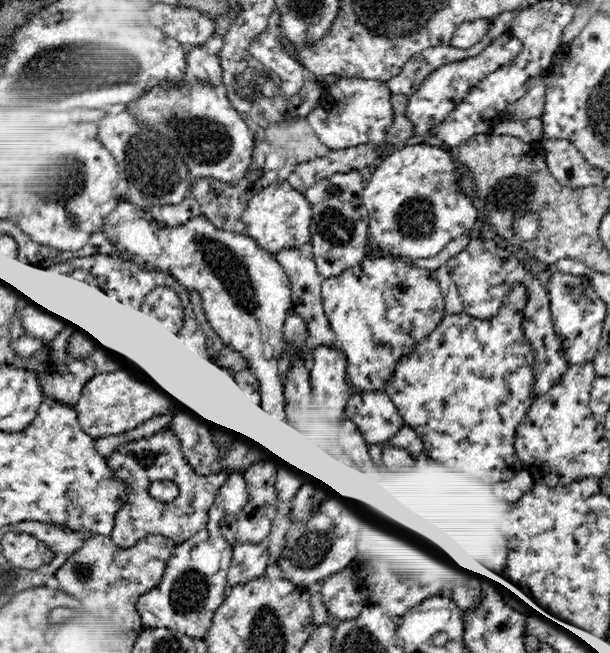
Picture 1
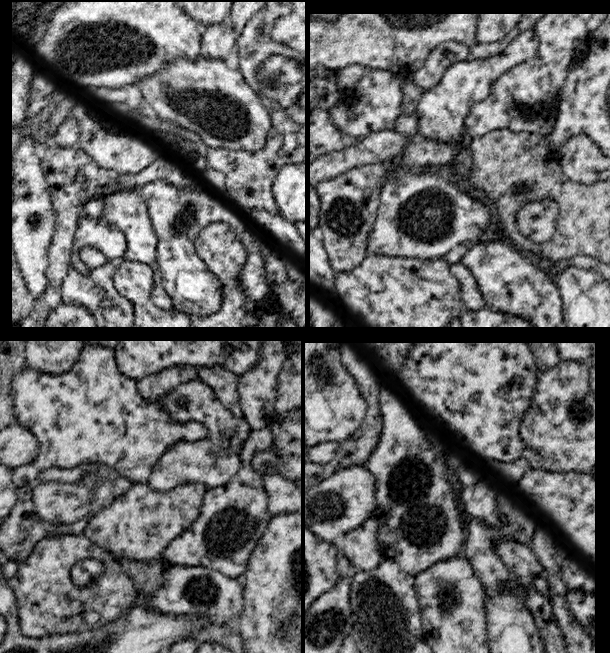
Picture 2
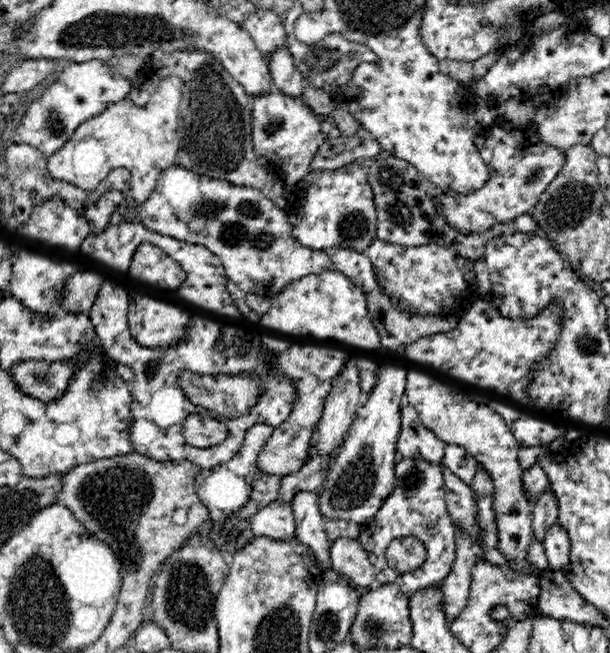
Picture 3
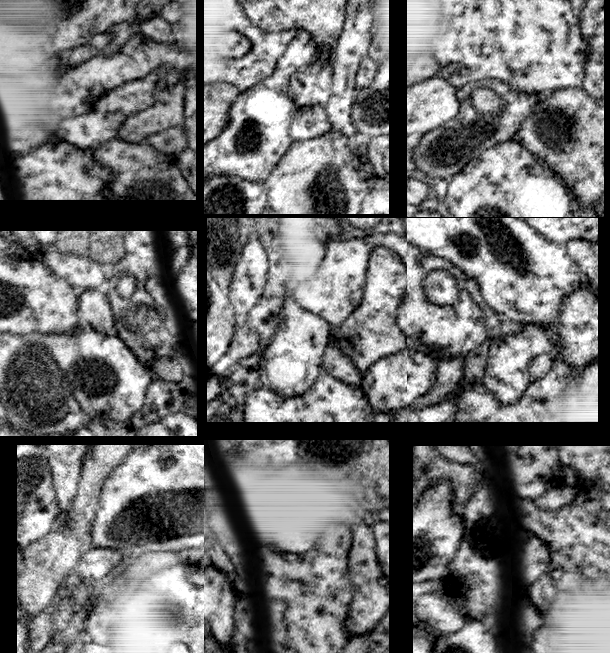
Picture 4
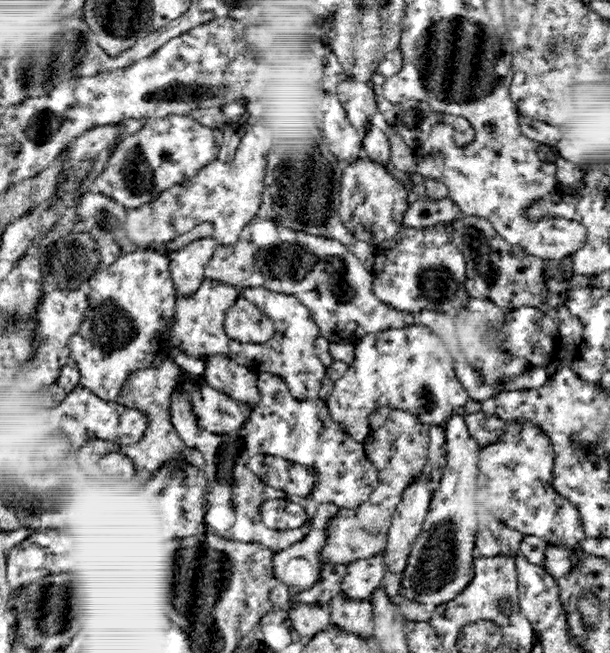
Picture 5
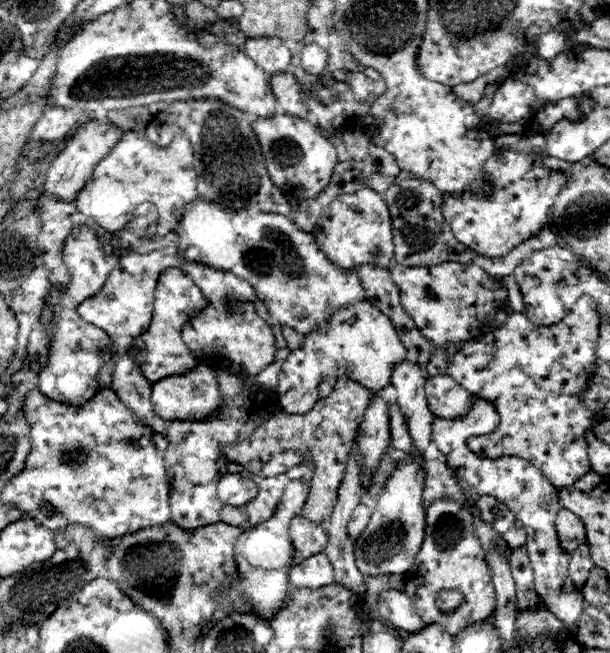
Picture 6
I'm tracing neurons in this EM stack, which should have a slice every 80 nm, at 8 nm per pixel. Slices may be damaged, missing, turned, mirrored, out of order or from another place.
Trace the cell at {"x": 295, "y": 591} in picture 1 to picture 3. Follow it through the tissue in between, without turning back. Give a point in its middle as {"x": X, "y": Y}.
{"x": 264, "y": 612}

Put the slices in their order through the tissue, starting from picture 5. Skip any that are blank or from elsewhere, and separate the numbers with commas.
5, 3, 6, 4, 1, 2

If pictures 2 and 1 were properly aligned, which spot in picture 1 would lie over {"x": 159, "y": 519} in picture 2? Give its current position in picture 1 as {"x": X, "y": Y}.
{"x": 125, "y": 572}

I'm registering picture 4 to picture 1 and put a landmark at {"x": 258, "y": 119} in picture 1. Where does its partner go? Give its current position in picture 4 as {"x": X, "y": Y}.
{"x": 145, "y": 353}

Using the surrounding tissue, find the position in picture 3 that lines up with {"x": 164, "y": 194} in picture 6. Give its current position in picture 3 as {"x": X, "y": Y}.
{"x": 142, "y": 158}

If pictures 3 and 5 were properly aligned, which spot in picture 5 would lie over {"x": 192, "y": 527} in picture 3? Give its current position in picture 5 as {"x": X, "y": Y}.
{"x": 266, "y": 611}

